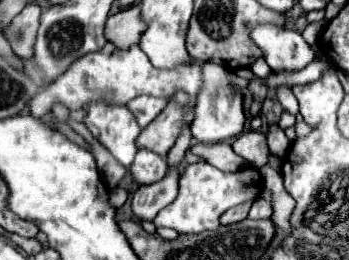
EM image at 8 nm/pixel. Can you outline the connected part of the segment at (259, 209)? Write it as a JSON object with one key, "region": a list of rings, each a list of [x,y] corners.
{"region":[[[258,197],[254,203],[252,203],[252,209],[250,209],[250,215],[248,215],[250,219],[270,219],[272,217],[272,205],[266,201],[266,199],[262,199],[262,197]]]}

